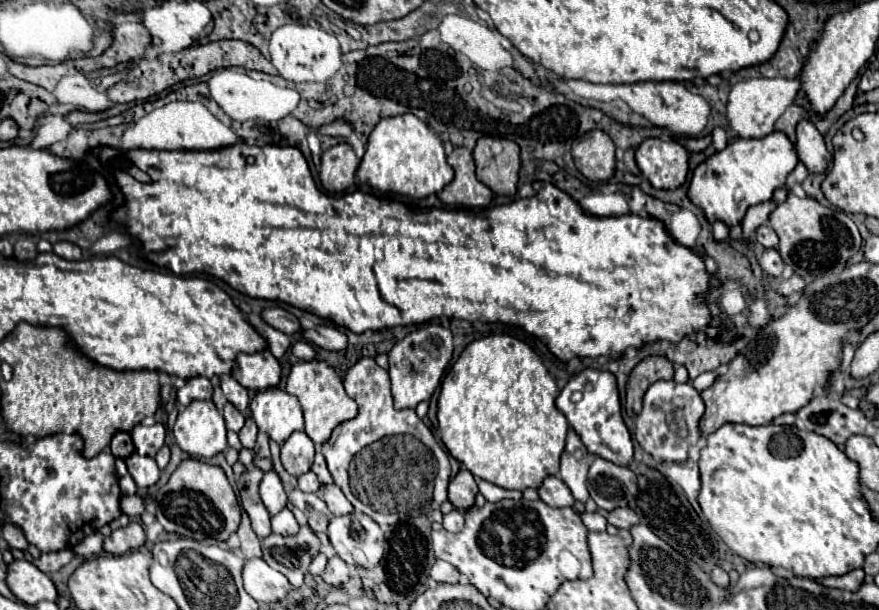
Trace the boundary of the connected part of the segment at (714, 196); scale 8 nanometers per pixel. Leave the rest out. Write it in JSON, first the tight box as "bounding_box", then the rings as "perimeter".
{"bounding_box":[688,132,796,226],"perimeter":[[[772,132],[758,140],[736,138],[722,152],[712,154],[694,170],[688,198],[704,212],[710,224],[720,220],[726,226],[736,226],[742,222],[750,206],[768,202],[772,192],[784,186],[786,176],[794,170],[796,164],[796,148],[782,132]]]}

